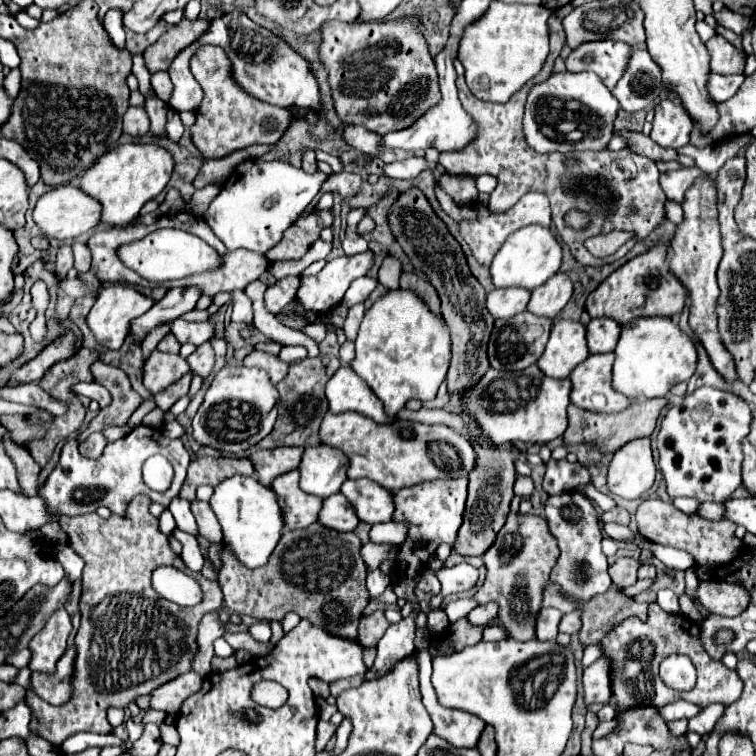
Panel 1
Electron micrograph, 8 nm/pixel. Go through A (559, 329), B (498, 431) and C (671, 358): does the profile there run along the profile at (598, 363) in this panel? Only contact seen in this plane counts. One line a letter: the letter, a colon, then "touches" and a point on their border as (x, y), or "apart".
A: touches (577, 365)
B: touches (570, 390)
C: touches (612, 385)

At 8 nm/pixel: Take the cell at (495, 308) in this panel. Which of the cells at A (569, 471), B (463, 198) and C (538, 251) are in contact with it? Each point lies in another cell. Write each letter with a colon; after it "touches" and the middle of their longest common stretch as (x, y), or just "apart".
A: apart
B: apart
C: touches (514, 288)

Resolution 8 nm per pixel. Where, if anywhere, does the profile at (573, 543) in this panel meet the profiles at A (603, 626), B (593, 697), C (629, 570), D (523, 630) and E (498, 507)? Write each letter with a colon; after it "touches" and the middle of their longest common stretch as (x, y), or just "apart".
A: touches (595, 595)
B: apart
C: touches (610, 574)
D: touches (557, 545)
E: apart

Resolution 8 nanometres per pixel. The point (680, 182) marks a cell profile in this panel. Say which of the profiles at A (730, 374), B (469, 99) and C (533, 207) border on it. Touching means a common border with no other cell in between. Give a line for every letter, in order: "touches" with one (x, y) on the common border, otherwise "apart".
A: touches (691, 186)
B: touches (661, 187)
C: apart

